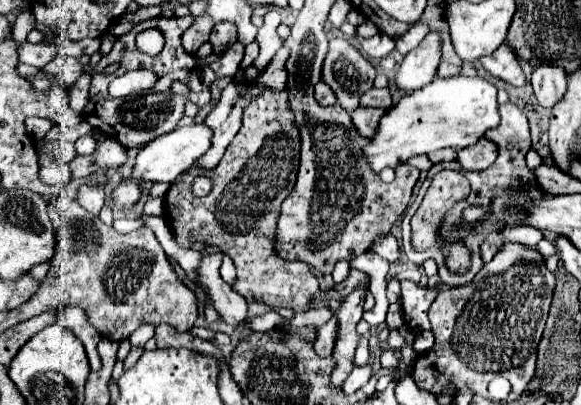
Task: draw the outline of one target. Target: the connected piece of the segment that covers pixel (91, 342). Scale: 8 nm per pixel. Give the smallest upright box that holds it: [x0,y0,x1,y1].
[57,307,101,371]

